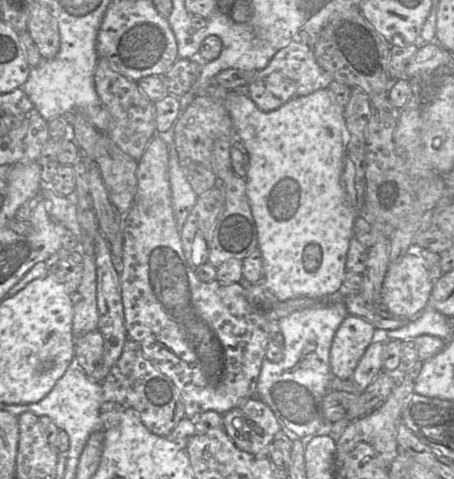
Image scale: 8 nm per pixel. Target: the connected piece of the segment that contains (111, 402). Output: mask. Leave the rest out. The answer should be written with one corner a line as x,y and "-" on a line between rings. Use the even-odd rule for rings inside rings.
131,339
126,340
121,356
111,367
101,385
102,402
99,415
104,430
117,427
122,413
127,408
136,410
144,426
160,437
168,436
185,417
184,405
174,383
153,366
143,354
140,345

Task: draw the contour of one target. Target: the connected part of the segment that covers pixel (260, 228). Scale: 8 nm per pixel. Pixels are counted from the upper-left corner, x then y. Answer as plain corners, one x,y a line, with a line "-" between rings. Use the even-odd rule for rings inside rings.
328,88
292,98
268,112
260,110
248,93
240,90
228,91
224,104
235,136
242,141
249,154
245,180
263,260
261,284
280,301
298,297
336,297
343,291
347,254
358,216
344,193
340,178
348,144
344,108
336,102

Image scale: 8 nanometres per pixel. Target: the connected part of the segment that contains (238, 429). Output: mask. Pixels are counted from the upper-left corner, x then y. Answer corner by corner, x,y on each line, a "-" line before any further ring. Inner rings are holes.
251,397
223,414
225,432
240,449
255,456
268,457
269,445
274,435
281,430
280,424
272,410
259,398

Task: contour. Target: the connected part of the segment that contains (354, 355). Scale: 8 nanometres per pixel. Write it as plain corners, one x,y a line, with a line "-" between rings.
348,315
340,324
330,349
330,368
340,379
351,379
361,357
376,336
376,328
366,320

